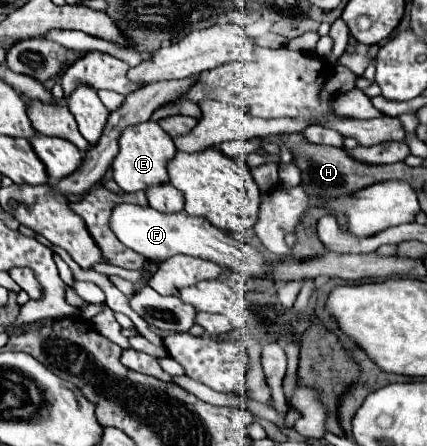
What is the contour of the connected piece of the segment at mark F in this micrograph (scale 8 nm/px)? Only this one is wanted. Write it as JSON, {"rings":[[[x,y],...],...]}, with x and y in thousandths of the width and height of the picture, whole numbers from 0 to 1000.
{"rings":[[[279,455],[260,469],[260,491],[255,491],[260,518],[269,531],[311,558],[316,567],[335,572],[344,585],[358,590],[382,590],[405,572],[438,567],[475,581],[494,581],[541,608],[564,612],[569,621],[607,621],[621,608],[625,581],[607,567],[607,558],[564,545],[518,513],[499,509],[480,487],[443,487],[429,473],[415,478],[377,478],[349,460],[311,460],[311,455]]]}

